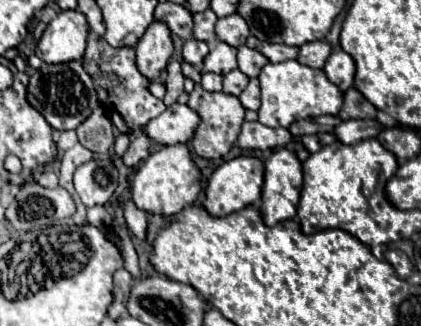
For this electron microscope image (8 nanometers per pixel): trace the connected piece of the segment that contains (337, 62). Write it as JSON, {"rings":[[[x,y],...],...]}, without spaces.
{"rings":[[[339,50],[339,52],[333,52],[333,54],[329,56],[329,60],[327,60],[325,66],[323,66],[323,72],[327,74],[327,78],[329,78],[335,86],[339,86],[339,90],[347,92],[347,90],[353,86],[355,62],[353,62],[353,58],[351,58],[347,52]]]}

